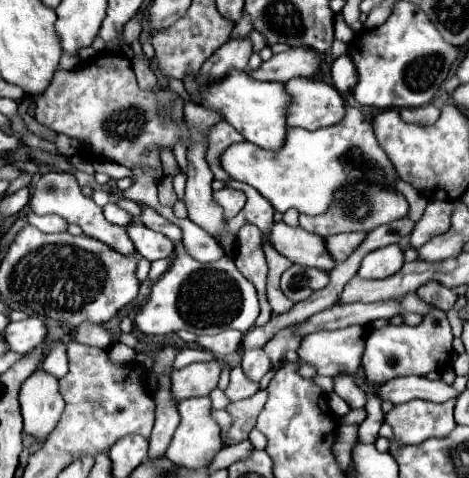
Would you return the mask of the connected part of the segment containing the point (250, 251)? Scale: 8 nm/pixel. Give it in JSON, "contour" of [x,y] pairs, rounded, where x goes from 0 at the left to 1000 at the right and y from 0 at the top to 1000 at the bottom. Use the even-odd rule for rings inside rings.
{"contour":[[[520,471],[507,483],[507,525],[499,538],[507,567],[546,600],[554,626],[554,659],[546,680],[563,680],[576,667],[576,634],[567,626],[567,538],[559,483],[546,471]]]}

